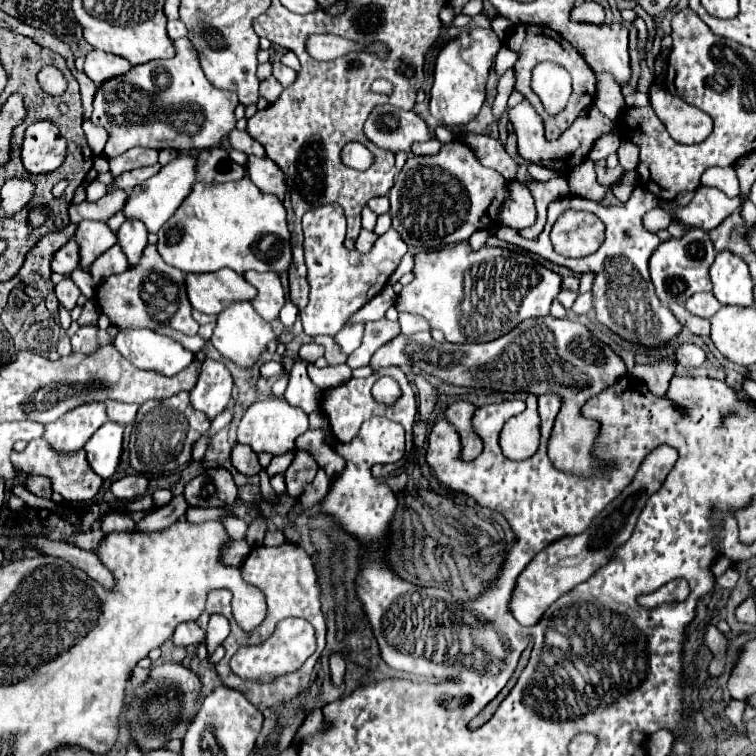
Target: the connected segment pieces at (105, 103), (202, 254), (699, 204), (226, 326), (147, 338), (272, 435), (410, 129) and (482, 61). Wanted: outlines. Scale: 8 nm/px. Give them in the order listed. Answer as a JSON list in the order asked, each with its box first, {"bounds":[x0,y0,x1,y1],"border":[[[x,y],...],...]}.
[{"bounds":[91,38,239,158],"border":[[[187,38],[175,40],[173,48],[173,58],[133,66],[127,74],[97,86],[91,120],[109,132],[103,150],[107,158],[115,158],[135,146],[175,148],[177,152],[207,150],[219,146],[221,138],[235,128],[235,106],[239,104],[235,94],[211,86]]]},{"bounds":[157,176,291,274],"border":[[[247,176],[223,184],[195,182],[185,202],[157,236],[157,250],[163,260],[183,272],[197,274],[219,268],[231,268],[239,274],[247,270],[281,272],[291,262],[289,230],[281,200],[261,192]]]},{"bounds":[659,186,741,232],"border":[[[699,186],[695,190],[693,200],[687,206],[679,206],[673,200],[673,202],[659,202],[659,208],[669,212],[681,224],[695,226],[695,228],[701,228],[701,230],[709,232],[709,230],[717,228],[727,216],[731,216],[741,203],[741,195],[729,198],[717,188]]]},{"bounds":[211,302,275,368],"border":[[[231,302],[217,316],[217,326],[213,330],[211,342],[223,356],[227,356],[235,364],[247,368],[247,366],[253,366],[253,362],[259,358],[259,354],[267,348],[267,344],[273,338],[275,338],[275,334],[269,326],[269,322],[265,322],[249,302]]]},{"bounds":[115,328,193,376],"border":[[[147,328],[119,330],[115,348],[137,368],[155,370],[163,376],[175,376],[193,360],[193,352],[167,336],[159,336]]]},{"bounds":[237,398,309,454],"border":[[[267,398],[261,402],[255,402],[247,408],[243,414],[239,428],[237,428],[237,440],[241,444],[251,446],[257,454],[259,452],[269,452],[269,454],[285,454],[295,450],[295,440],[309,428],[307,424],[307,414],[301,408],[295,408],[287,404],[283,398]]]},{"bounds":[365,104,431,156],"border":[[[391,104],[375,106],[365,122],[365,136],[381,150],[389,150],[393,154],[405,152],[413,156],[413,142],[431,140],[429,126],[415,112],[405,112]]]},{"bounds":[429,28,501,126],"border":[[[473,28],[469,34],[461,34],[447,46],[443,46],[435,62],[435,78],[429,102],[431,114],[443,126],[463,126],[477,116],[485,100],[485,84],[489,78],[489,70],[499,48],[501,40],[495,36],[495,32],[483,28]]]}]

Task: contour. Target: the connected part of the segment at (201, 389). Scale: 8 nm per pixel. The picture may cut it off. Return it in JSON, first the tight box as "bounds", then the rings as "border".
{"bounds":[191,358,233,420],"border":[[[207,358],[201,366],[199,380],[191,390],[191,406],[211,420],[221,414],[231,398],[233,376],[223,362]]]}

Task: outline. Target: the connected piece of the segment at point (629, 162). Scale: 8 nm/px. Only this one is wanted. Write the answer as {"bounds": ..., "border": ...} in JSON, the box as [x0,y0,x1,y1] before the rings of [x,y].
{"bounds":[617,140,639,170],"border":[[[621,140],[617,154],[619,154],[619,164],[625,170],[637,168],[637,164],[639,164],[639,146],[637,144],[633,144],[631,140]]]}

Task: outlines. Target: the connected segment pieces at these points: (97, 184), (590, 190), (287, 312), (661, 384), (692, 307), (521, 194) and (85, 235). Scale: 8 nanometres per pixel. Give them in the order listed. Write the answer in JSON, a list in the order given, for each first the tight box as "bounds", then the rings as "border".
[{"bounds":[87,180,107,200],"border":[[[91,180],[87,184],[87,200],[97,200],[99,196],[105,196],[107,194],[107,184],[103,184],[101,180]]]},{"bounds":[569,158,607,202],"border":[[[585,158],[579,166],[575,166],[569,172],[569,186],[573,194],[581,194],[581,198],[591,198],[597,202],[605,196],[605,190],[607,190],[607,186],[597,184],[593,162],[589,158]]]},{"bounds":[279,303,297,326],"border":[[[286,303],[279,313],[279,319],[283,326],[293,326],[293,322],[297,319],[297,312],[292,303]]]},{"bounds":[631,362,675,396],"border":[[[659,362],[653,366],[635,366],[631,374],[647,384],[647,388],[655,396],[663,396],[669,386],[669,378],[673,378],[675,364],[673,362]]]},{"bounds":[685,292,721,318],"border":[[[707,292],[707,294],[695,294],[693,298],[689,298],[685,308],[699,318],[711,318],[721,308],[721,304],[711,292]]]},{"bounds":[499,181,537,230],"border":[[[518,181],[509,183],[509,202],[503,206],[499,222],[503,226],[521,230],[533,226],[537,219],[534,199],[529,190]]]},{"bounds":[75,222,117,270],"border":[[[79,222],[75,232],[75,242],[79,244],[79,268],[87,270],[105,250],[109,250],[117,238],[105,222]]]}]

